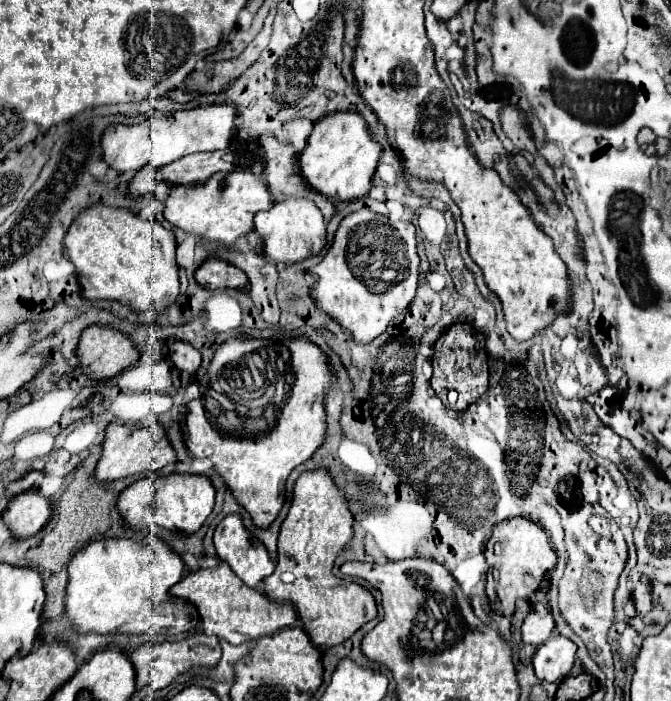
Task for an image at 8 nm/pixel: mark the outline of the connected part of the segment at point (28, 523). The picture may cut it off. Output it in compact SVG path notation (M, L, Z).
M26 490L10 500L2 518L10 526L12 536L28 538L34 536L48 522L50 514L52 502L44 498L38 490Z

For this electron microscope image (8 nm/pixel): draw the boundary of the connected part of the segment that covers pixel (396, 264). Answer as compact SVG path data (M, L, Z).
M362 208L348 214L340 222L340 228L324 260L318 266L310 268L312 298L316 306L326 314L330 314L344 330L348 330L358 344L366 344L372 342L376 336L380 336L388 328L390 320L410 306L418 288L418 266L420 266L420 258L416 252L414 224L398 222L398 228L394 228L388 216Z

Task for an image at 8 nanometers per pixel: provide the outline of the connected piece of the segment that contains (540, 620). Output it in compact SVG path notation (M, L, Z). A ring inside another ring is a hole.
M534 604L522 624L522 642L540 646L550 638L554 626L556 624L554 624L554 618L552 618L548 606Z

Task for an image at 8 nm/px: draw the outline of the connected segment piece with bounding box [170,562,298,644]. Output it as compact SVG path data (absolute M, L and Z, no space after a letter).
M220 562L216 568L206 568L206 570L196 570L192 574L186 574L178 584L172 586L170 594L192 602L198 608L198 614L202 618L204 632L214 634L230 644L256 642L262 636L270 636L292 626L298 618L296 608L290 602L286 604L272 602L266 594L246 586L234 574L228 562Z

